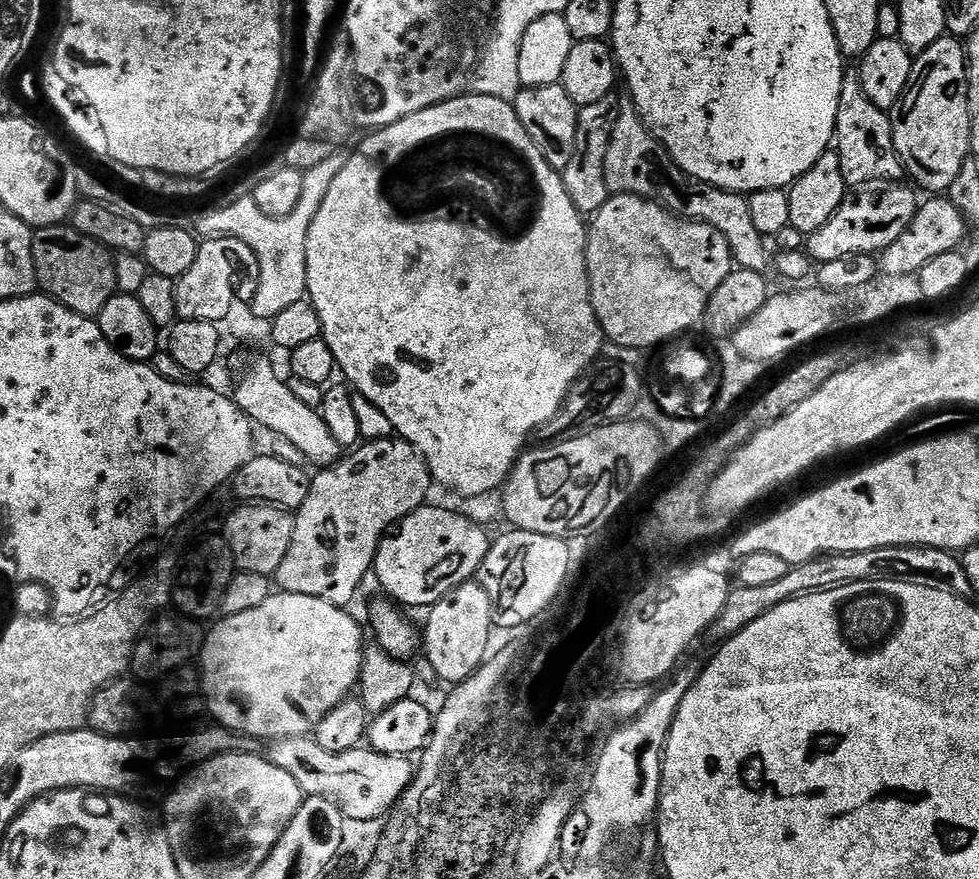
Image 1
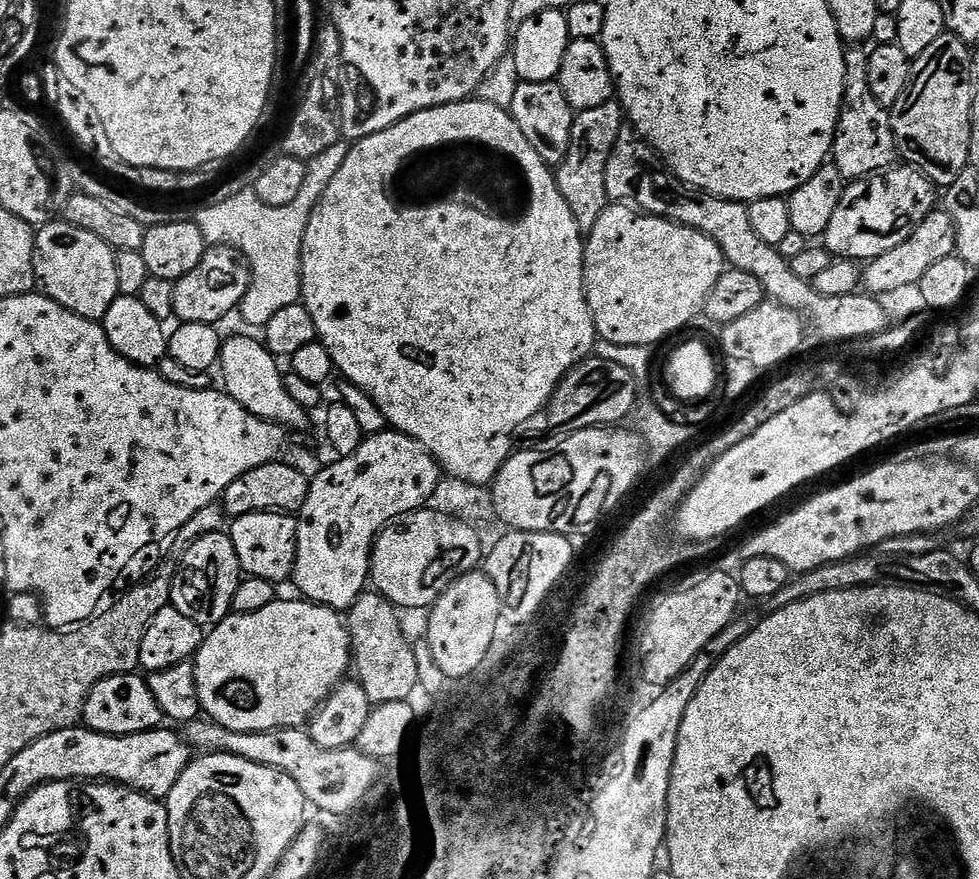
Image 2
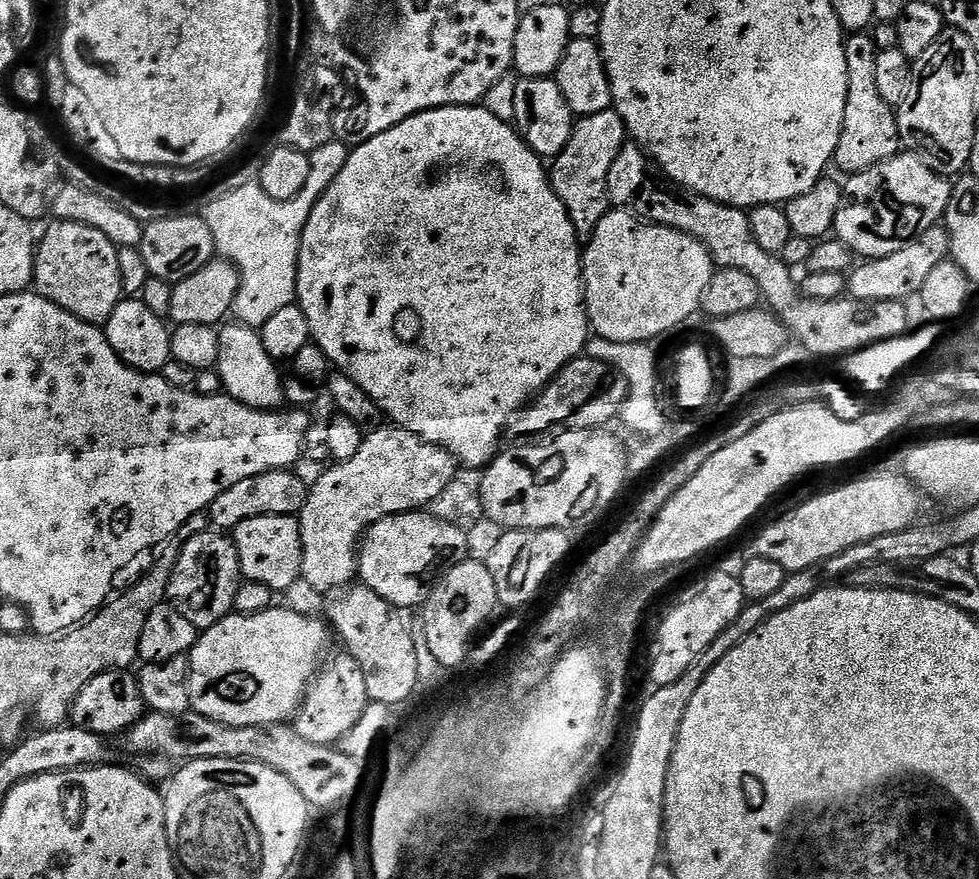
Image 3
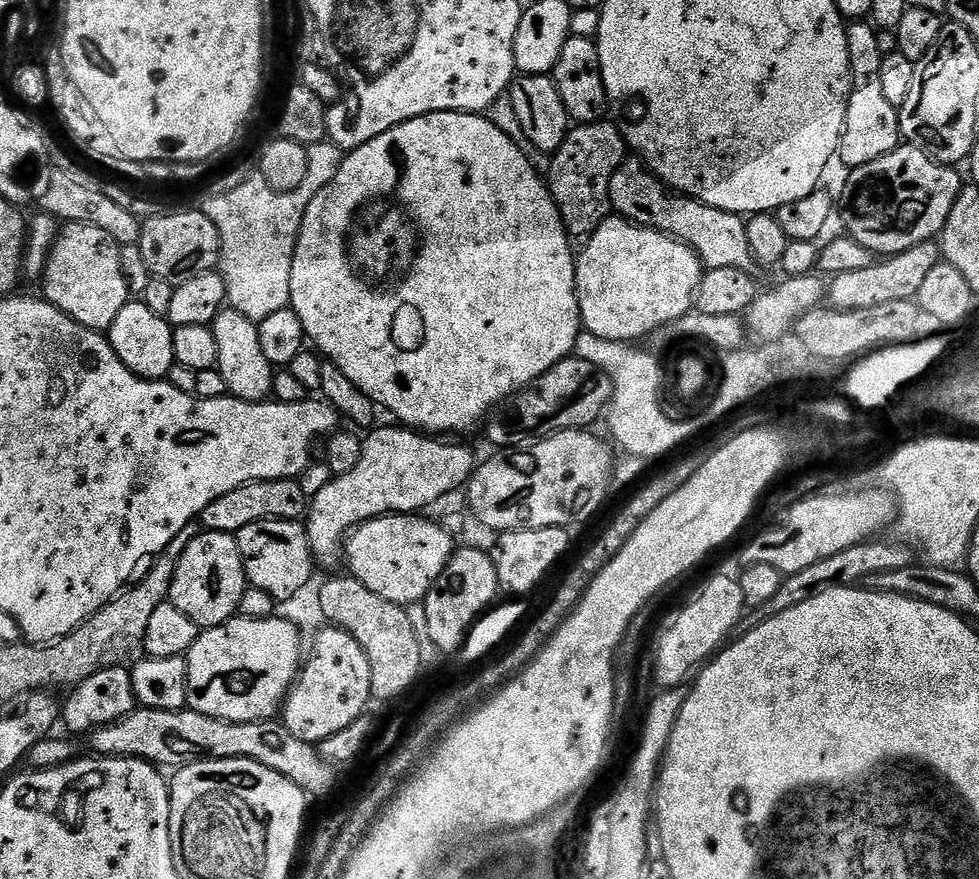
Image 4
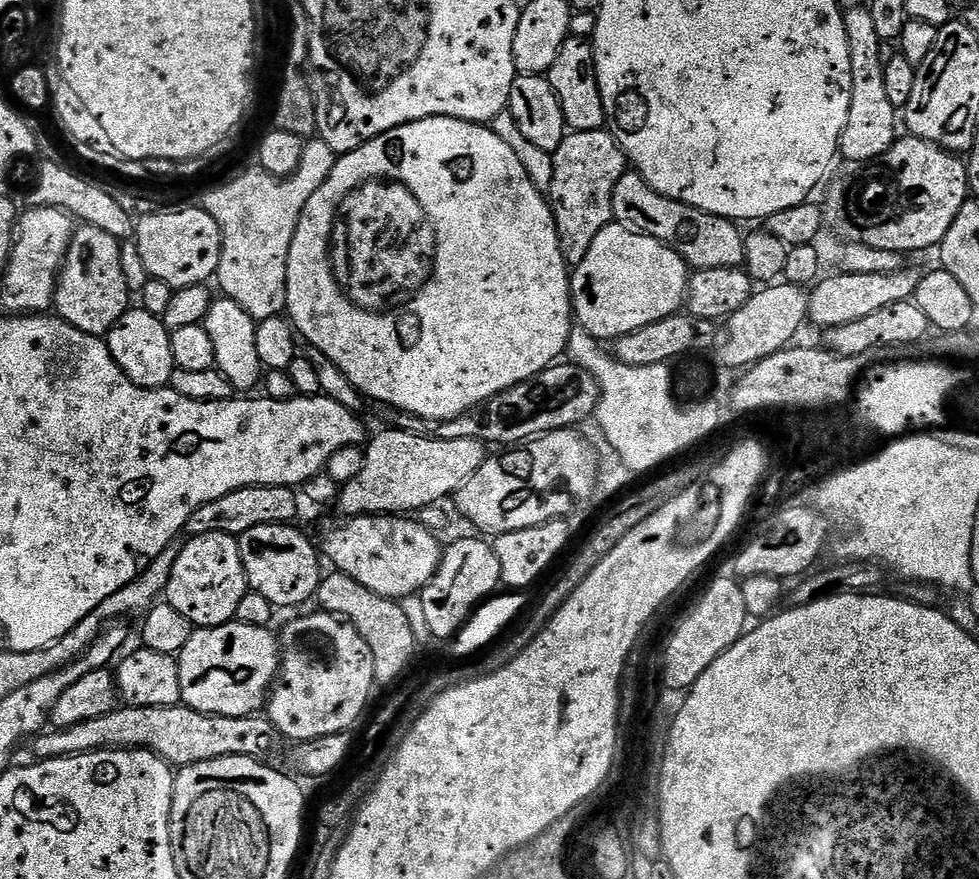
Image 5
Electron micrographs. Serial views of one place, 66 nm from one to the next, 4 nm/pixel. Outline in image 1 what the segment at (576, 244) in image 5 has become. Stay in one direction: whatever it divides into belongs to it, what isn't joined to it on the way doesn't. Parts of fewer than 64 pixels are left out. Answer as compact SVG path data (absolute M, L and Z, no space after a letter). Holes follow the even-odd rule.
M613 94L601 98L599 102L590 102L590 106L580 109L578 114L578 130L574 133L574 155L570 158L570 166L563 172L566 194L570 194L570 202L585 218L595 216L598 210L610 199L606 186L606 150L610 146L610 134L614 134L614 122L618 118L620 96Z

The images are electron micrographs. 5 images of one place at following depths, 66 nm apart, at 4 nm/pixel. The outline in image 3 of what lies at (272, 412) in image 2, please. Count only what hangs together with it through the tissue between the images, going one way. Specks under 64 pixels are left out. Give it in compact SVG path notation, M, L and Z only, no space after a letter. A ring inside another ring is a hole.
M239 322L231 323L225 323L219 329L218 362L214 371L220 375L221 389L233 400L251 408L263 412L279 409L285 403L285 399L284 381L282 372L276 369L279 368L277 361L272 360L270 354L266 354L266 346L262 346L262 338L257 329Z

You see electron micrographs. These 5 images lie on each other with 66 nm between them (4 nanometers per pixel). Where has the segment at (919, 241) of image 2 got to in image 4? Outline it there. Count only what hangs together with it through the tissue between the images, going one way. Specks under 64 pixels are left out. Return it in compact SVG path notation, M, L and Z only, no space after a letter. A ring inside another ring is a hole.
M927 240L918 246L910 246L910 250L900 252L897 256L889 256L866 266L866 270L854 270L850 274L831 277L826 288L827 303L841 312L853 312L870 310L870 306L883 306L885 302L915 300L930 270L934 270L934 266L941 262L939 243Z

